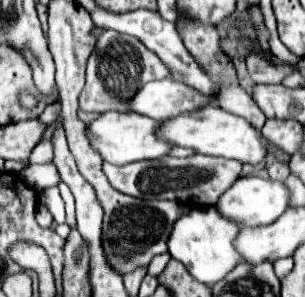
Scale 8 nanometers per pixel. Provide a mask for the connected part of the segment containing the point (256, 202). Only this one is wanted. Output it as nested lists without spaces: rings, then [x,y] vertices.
[[[240,177],[214,205],[218,213],[244,227],[262,227],[276,221],[288,207],[288,189],[280,181],[260,177]]]

